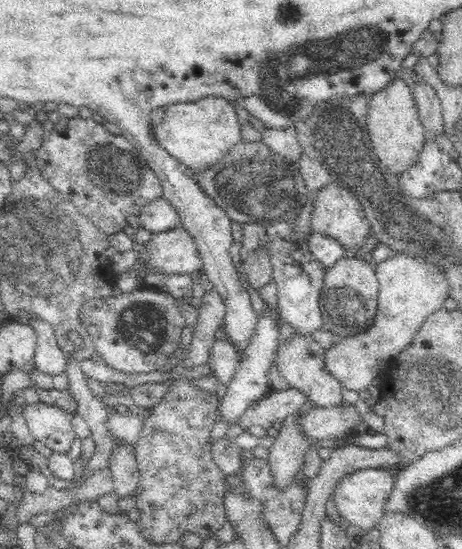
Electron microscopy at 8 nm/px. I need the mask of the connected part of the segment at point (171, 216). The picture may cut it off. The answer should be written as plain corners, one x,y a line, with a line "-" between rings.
163,196
145,205
137,216
142,227
153,234
180,226
179,212

